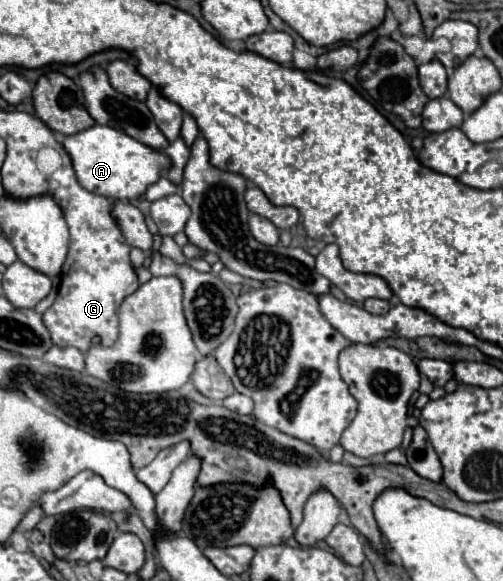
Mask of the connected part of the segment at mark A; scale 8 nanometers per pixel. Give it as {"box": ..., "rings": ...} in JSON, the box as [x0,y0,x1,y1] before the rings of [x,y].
{"box":[64,124,172,200],"rings":[[[94,124],[88,130],[82,130],[78,134],[64,138],[64,148],[72,158],[74,172],[78,176],[78,182],[88,192],[100,194],[110,200],[136,200],[140,198],[146,188],[172,166],[170,158],[156,148],[144,146],[142,142],[136,142],[132,136],[124,134],[122,130]]]}

